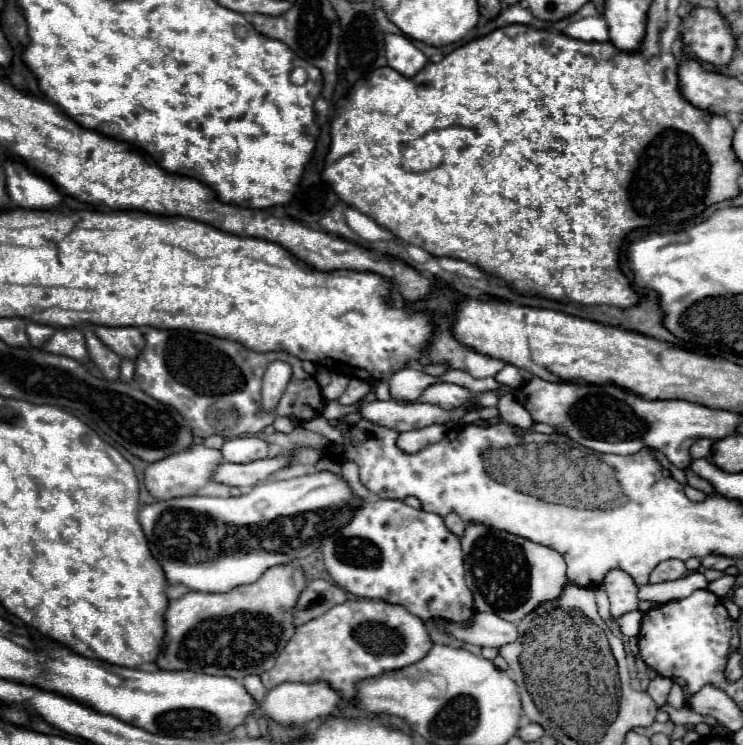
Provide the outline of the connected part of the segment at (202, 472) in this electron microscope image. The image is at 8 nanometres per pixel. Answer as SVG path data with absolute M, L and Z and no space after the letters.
M194 444L182 452L170 454L158 462L146 464L144 470L144 486L146 490L156 498L156 500L168 500L168 498L176 498L176 496L188 496L194 494L194 490L202 488L204 484L210 482L212 470L222 462L222 454L220 450L212 450L206 448L202 444Z

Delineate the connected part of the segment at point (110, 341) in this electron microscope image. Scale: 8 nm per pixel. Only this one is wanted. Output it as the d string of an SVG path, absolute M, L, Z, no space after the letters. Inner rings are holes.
M96 326L94 328L96 336L116 354L120 354L122 358L130 358L136 360L140 356L140 352L146 346L146 340L142 336L142 332L138 328L110 328L110 326Z

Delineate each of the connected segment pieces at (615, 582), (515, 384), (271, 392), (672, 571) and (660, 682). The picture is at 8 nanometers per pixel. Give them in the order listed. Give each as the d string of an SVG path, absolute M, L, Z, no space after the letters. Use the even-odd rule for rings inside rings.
M610 570L608 578L604 578L604 588L606 588L608 598L610 598L612 616L618 618L618 616L638 608L636 584L622 570Z
M506 364L506 366L496 374L496 380L498 380L500 384L512 388L512 390L518 390L518 388L524 384L524 378L526 378L526 376L522 374L522 370L516 368L516 366L512 366L512 364Z
M274 360L266 374L264 374L264 386L262 386L262 404L268 412L274 412L274 400L278 402L286 390L286 384L292 376L292 368L288 362Z
M664 560L660 562L660 566L656 566L656 570L650 574L650 584L658 584L658 582L670 582L670 580L678 580L682 576L686 576L688 570L684 566L682 560Z
M656 676L656 678L652 678L652 680L650 680L648 694L652 696L652 700L654 700L658 706L662 706L662 704L666 704L666 698L668 698L670 686L672 686L672 680L670 680L670 678Z

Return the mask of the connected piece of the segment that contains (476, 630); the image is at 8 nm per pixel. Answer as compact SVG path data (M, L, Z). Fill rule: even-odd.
M478 612L476 618L472 618L472 626L456 626L454 622L436 622L436 624L442 624L454 638L476 646L500 648L504 644L512 644L518 640L516 624L502 620L498 614Z

